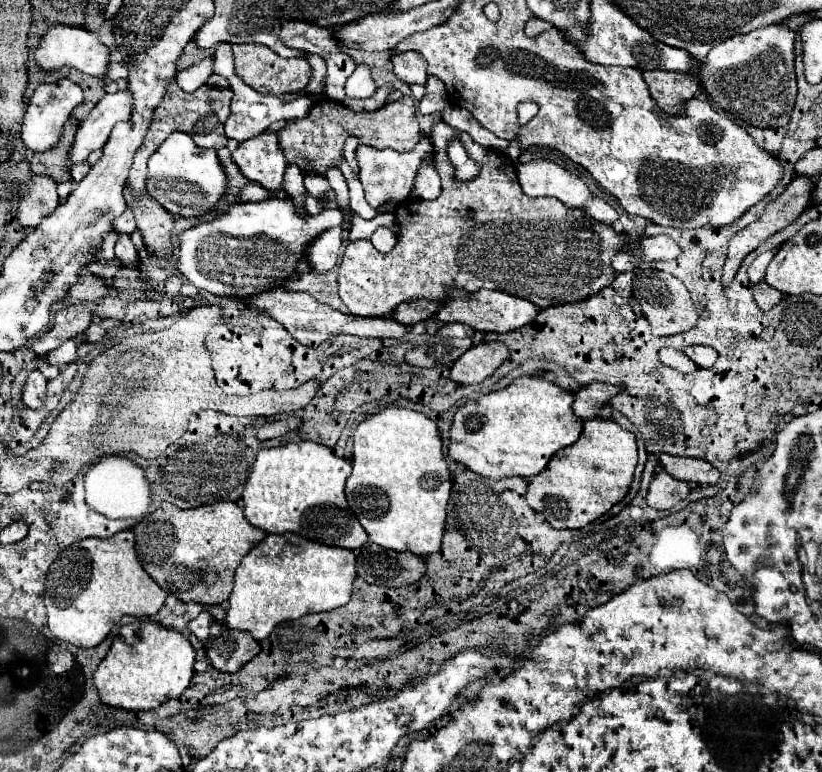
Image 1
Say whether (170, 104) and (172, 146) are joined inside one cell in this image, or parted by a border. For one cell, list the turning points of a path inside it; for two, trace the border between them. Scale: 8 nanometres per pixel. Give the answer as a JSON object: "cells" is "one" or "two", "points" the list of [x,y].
{"cells":"two","points":[[148,194],[147,163],[149,162],[149,157],[155,153],[159,145],[171,133],[188,133],[199,147],[216,149]]}

